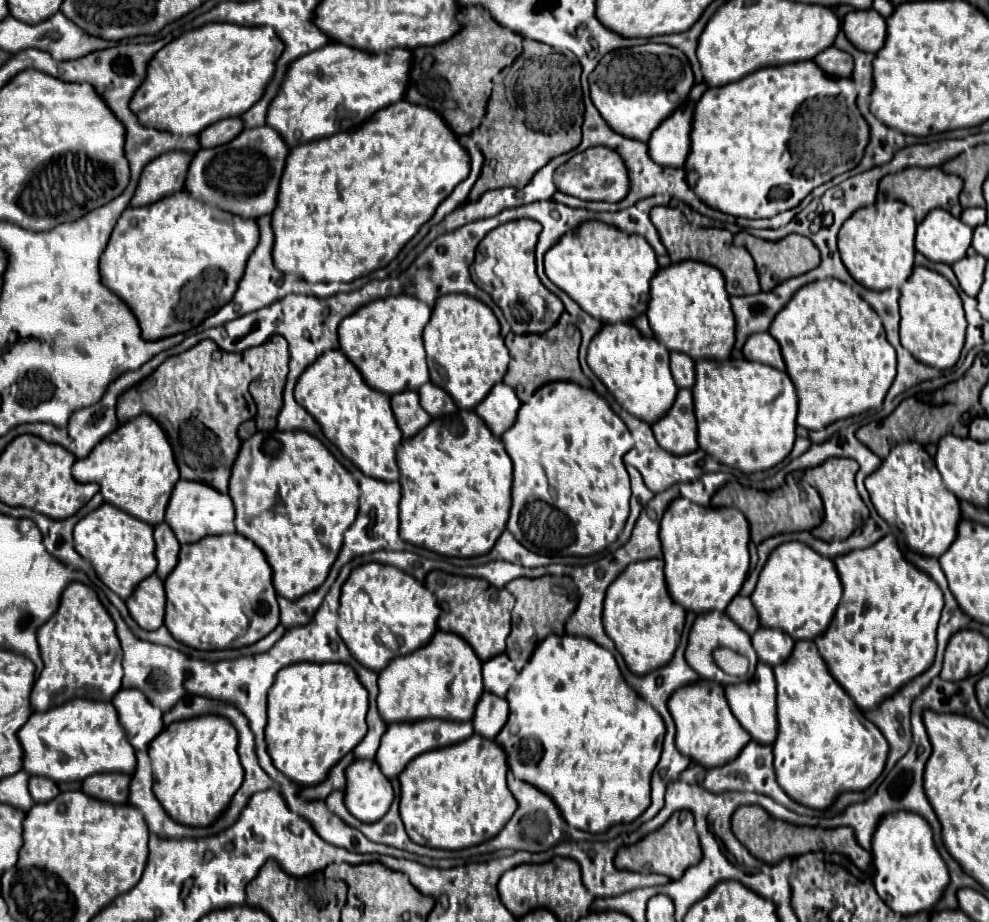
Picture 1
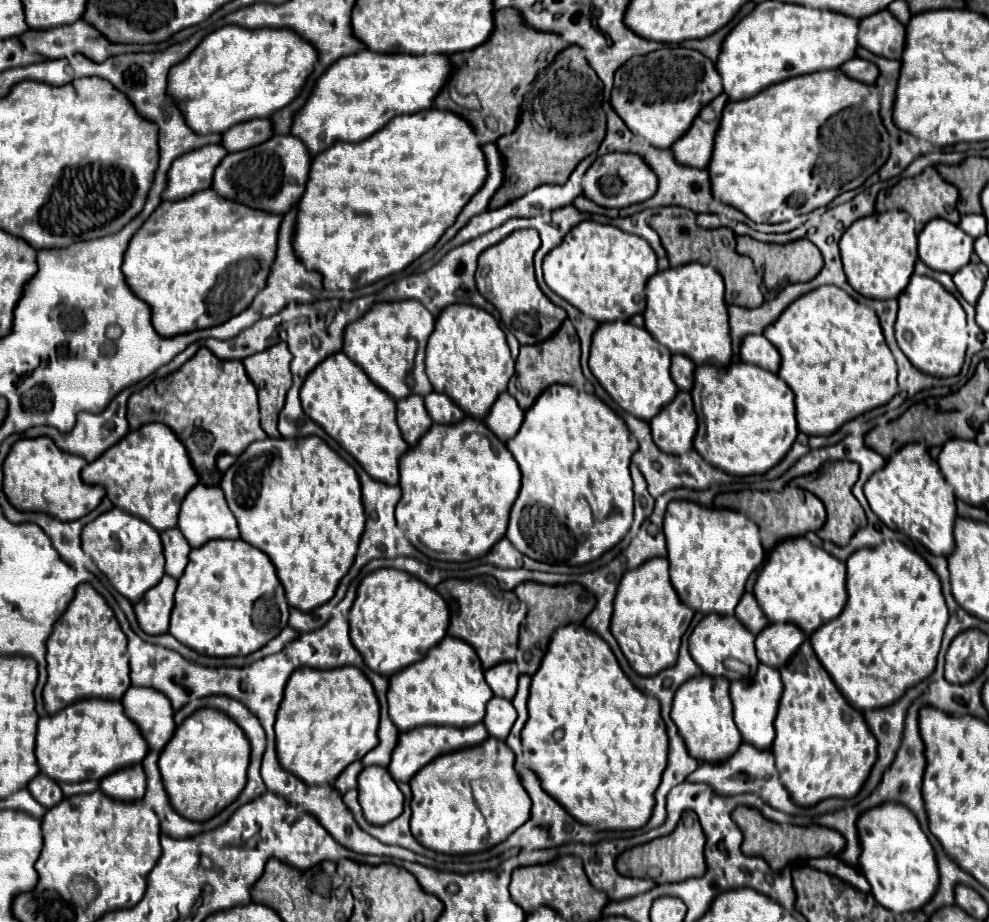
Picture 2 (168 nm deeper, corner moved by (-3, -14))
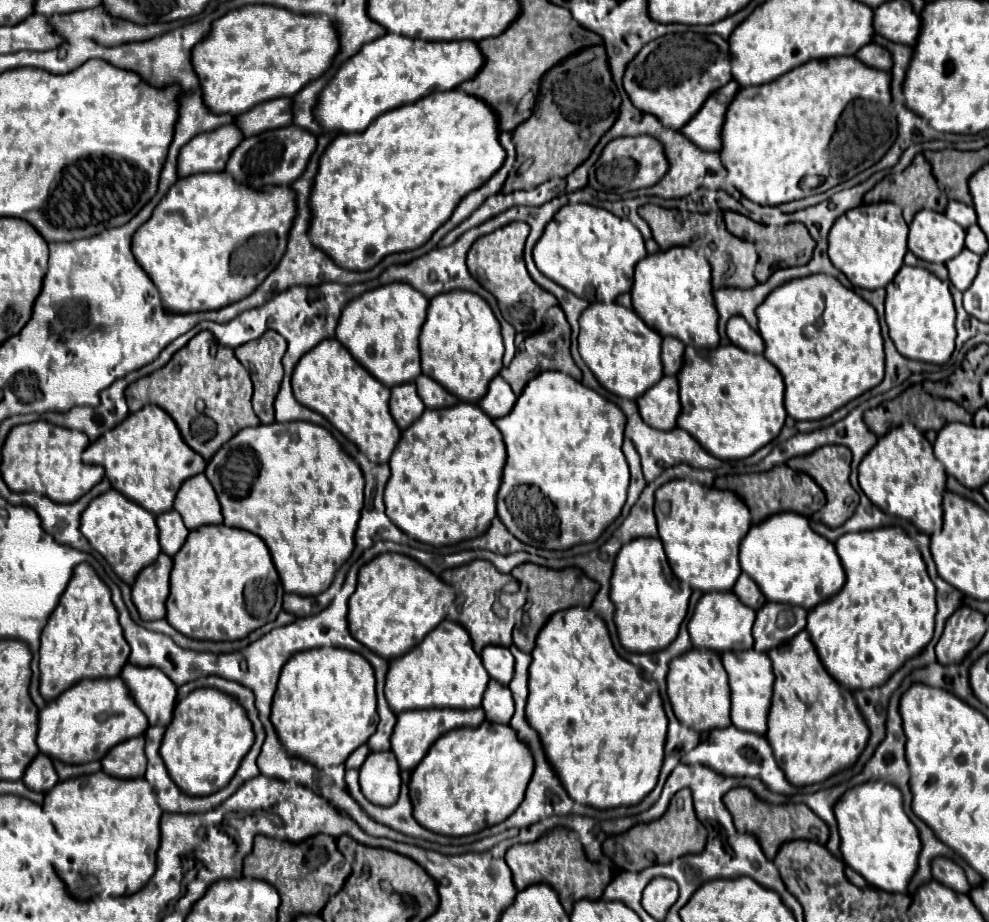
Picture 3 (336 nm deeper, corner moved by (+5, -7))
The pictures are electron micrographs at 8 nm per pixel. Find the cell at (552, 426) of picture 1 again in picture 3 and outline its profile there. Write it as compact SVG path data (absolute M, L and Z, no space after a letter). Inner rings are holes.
M548 370L548 372L540 372L538 376L534 376L526 384L526 388L520 394L518 402L514 404L514 410L508 416L496 420L494 424L502 432L504 444L506 444L506 452L508 452L502 486L500 486L500 492L498 492L498 518L508 528L508 532L512 532L512 536L522 540L524 544L530 544L530 546L542 548L542 550L568 550L568 548L572 548L576 544L586 544L586 542L598 540L600 534L618 518L618 514L620 514L620 510L622 510L622 506L626 502L626 492L628 492L628 484L630 484L630 470L628 470L626 458L622 454L622 438L624 438L624 426L626 426L626 418L624 418L622 410L616 404L612 404L606 398L602 398L600 394L596 394L594 390L590 390L590 388L582 386L580 382L576 382L572 376ZM534 486L550 502L534 502Z

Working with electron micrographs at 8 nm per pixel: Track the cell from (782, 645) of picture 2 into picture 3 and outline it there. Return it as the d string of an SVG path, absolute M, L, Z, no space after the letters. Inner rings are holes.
M766 602L764 608L756 612L756 622L752 628L754 650L768 652L796 636L806 628L808 612L800 608L792 608L788 604L772 604Z

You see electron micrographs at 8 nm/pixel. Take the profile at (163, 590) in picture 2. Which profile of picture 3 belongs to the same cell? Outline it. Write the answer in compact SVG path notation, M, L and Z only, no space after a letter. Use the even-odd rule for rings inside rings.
M164 552L158 560L142 572L132 584L132 602L138 608L142 620L160 620L166 616L164 602L168 598L168 576L172 570L172 558Z

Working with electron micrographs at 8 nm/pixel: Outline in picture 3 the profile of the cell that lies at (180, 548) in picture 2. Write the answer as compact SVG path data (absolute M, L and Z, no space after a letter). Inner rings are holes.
M164 512L156 518L156 524L158 524L158 530L160 530L160 546L162 546L162 552L166 552L168 556L174 556L186 536L188 536L188 530L184 528L184 522L180 520L180 514L178 512Z

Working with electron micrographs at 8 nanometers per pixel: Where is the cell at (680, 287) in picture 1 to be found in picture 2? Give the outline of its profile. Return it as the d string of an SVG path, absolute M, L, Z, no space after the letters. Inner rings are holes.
M700 263L668 267L652 275L646 283L646 329L666 345L670 353L690 357L696 365L708 363L724 367L732 359L728 309L724 303L724 281L718 271Z

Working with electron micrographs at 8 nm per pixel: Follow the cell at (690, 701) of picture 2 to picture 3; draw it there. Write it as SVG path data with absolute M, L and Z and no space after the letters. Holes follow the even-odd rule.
M694 648L692 652L686 652L684 656L680 656L678 660L672 660L666 682L668 682L668 698L680 724L700 734L710 732L714 728L728 728L732 724L728 676L716 652L700 652Z

